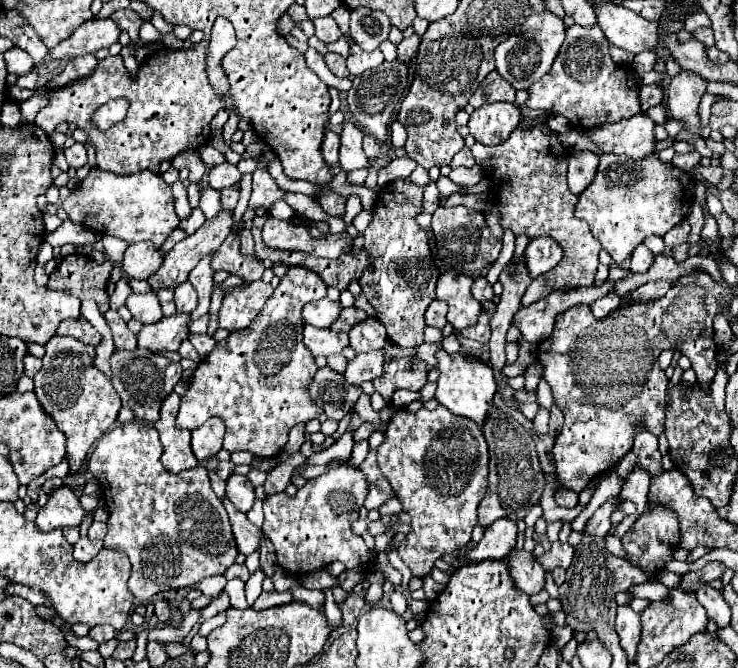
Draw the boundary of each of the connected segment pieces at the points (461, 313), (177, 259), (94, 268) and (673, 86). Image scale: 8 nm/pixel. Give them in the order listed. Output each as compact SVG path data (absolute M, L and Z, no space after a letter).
M453 271L443 273L437 281L437 297L449 305L447 321L459 331L475 325L481 313L481 303L473 299L471 285L473 277Z
M219 211L219 215L213 217L213 219L209 219L209 221L205 221L205 225L203 225L197 233L193 233L193 235L185 237L183 241L179 241L179 243L171 249L171 253L165 255L163 265L157 269L157 273L147 279L149 285L153 287L153 291L159 291L159 289L175 289L177 285L185 283L187 277L189 277L189 273L191 273L191 269L193 269L205 255L209 255L209 253L213 253L215 249L219 249L221 243L225 241L225 237L231 235L233 227L235 227L233 211Z
M85 255L65 257L57 269L51 273L49 287L75 295L79 299L93 299L99 305L99 311L109 311L109 295L105 291L113 263L95 263Z
M679 71L667 89L667 111L675 121L683 121L685 129L691 133L699 133L701 123L697 115L699 101L705 93L707 81L689 71Z

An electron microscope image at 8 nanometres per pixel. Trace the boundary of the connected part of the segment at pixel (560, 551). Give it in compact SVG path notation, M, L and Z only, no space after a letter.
M553 543L549 551L545 551L543 555L535 557L537 563L541 563L541 567L545 571L553 571L555 567L563 567L567 569L571 565L571 559L573 559L573 547L569 543Z

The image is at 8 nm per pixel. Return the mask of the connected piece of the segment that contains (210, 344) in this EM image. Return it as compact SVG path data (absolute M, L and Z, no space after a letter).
M191 333L189 341L193 343L193 347L197 349L197 353L199 353L201 359L205 359L213 351L213 347L215 347L215 339L211 339L209 335L193 335Z

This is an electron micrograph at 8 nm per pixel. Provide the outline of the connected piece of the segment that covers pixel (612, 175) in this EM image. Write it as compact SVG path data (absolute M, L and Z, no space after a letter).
M603 155L593 183L579 195L575 217L589 223L593 237L599 239L603 249L613 257L613 263L621 267L639 243L651 235L663 237L687 217L691 209L689 183L693 203L693 177L673 163L663 163L657 155L645 159Z

